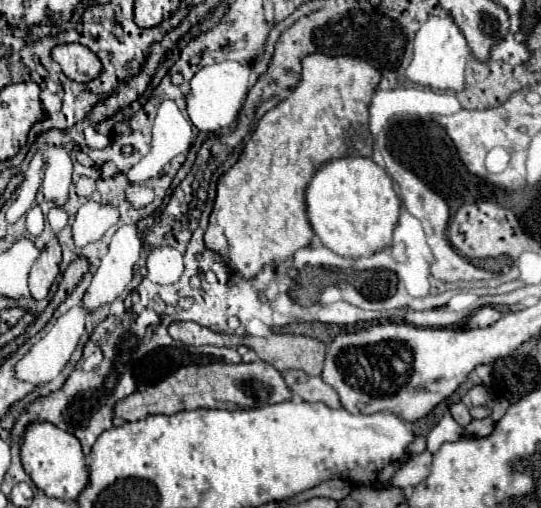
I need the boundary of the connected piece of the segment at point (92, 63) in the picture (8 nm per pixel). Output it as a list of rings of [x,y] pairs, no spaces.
[[[58,44],[52,48],[52,60],[56,60],[62,72],[74,82],[90,82],[100,74],[100,60],[80,44]]]

